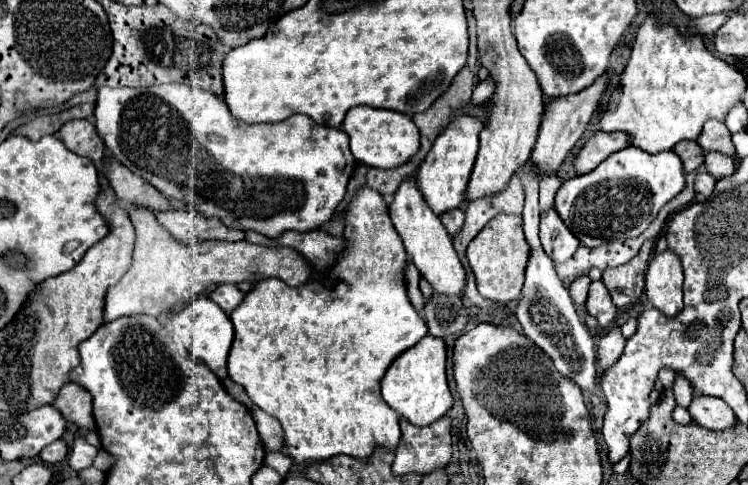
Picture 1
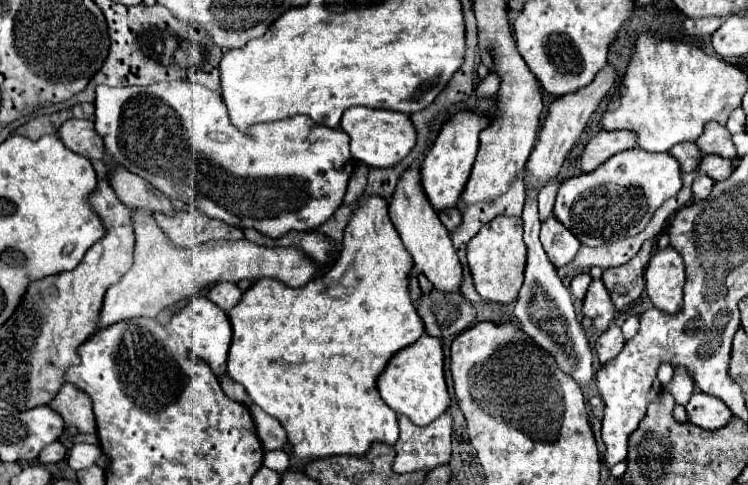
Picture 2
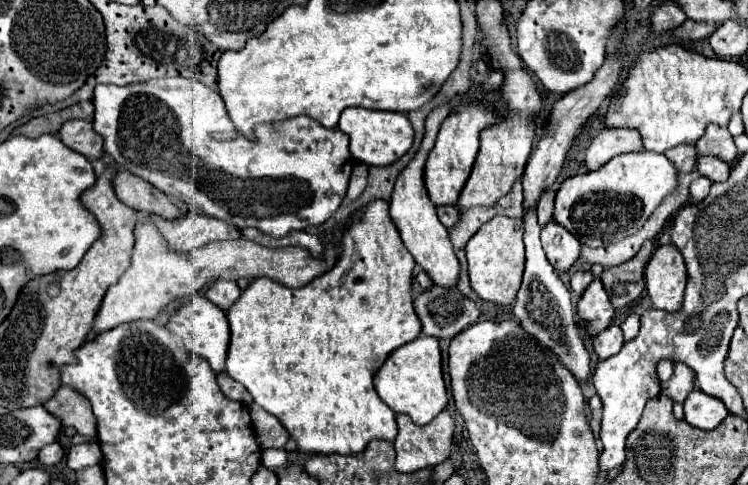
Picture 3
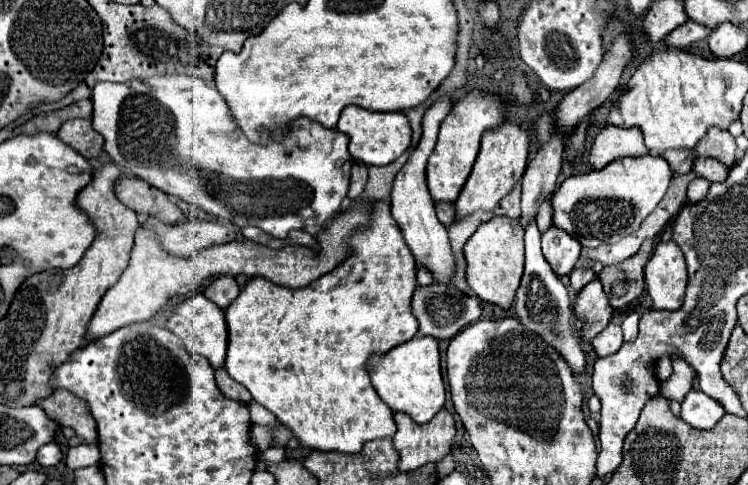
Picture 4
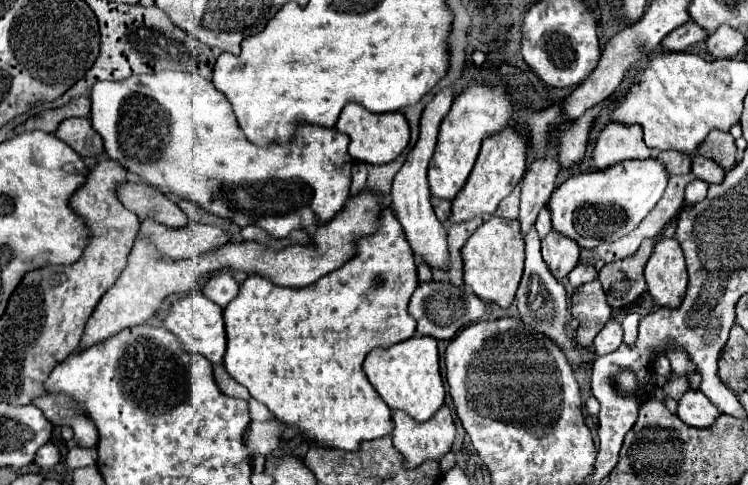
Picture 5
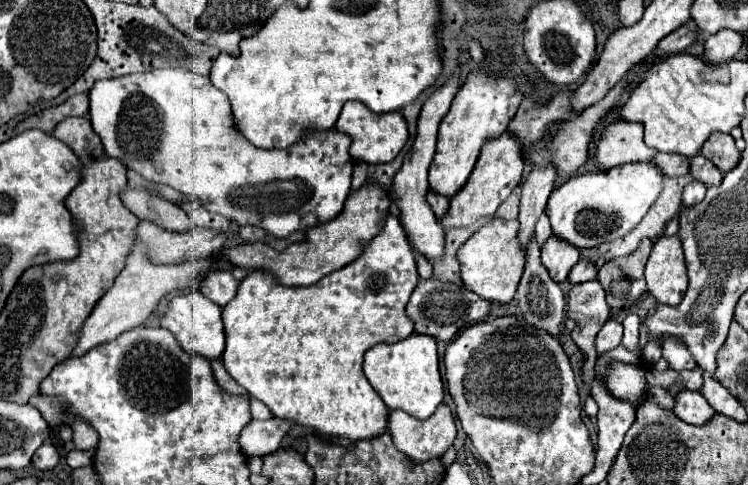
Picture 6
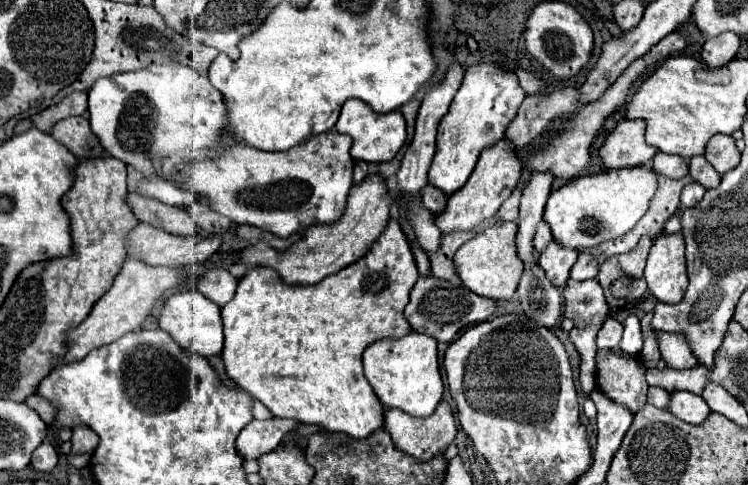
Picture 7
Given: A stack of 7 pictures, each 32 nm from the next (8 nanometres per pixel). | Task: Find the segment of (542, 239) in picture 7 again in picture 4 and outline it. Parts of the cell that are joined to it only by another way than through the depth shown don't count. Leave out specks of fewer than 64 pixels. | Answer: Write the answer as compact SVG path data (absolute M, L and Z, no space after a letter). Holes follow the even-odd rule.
M544 200L540 210L538 210L538 216L536 216L536 226L540 230L540 234L544 234L550 226L552 226L552 210L550 210L550 200Z

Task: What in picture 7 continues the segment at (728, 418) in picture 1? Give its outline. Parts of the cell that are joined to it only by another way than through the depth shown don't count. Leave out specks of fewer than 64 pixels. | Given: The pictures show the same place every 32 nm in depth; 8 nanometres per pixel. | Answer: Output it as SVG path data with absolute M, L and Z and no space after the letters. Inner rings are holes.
M672 392L668 410L676 418L688 424L702 424L704 418L710 414L710 408L706 406L706 402L700 396L694 396L690 392Z

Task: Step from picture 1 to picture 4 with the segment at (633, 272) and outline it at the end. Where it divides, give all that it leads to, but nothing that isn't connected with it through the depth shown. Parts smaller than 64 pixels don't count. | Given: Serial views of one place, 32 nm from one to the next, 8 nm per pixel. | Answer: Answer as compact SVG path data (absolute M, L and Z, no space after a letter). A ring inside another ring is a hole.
M644 240L634 256L618 264L604 266L604 270L598 274L598 280L602 282L612 308L624 308L644 292L644 266L652 250L654 240Z

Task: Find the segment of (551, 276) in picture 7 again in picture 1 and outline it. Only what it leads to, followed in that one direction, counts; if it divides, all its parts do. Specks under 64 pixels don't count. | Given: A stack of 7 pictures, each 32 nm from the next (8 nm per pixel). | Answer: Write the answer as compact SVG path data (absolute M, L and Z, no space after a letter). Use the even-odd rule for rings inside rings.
M550 210L548 214L542 214L540 218L540 242L544 252L556 264L572 258L580 246L580 242L564 226L564 222L558 220L558 214L554 210Z

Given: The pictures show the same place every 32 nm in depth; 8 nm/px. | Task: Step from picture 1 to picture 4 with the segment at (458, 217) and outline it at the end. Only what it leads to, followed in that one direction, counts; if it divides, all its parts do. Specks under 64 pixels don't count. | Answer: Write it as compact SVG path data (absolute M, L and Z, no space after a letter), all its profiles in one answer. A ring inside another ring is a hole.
M434 202L434 208L436 208L436 214L438 214L438 220L448 226L452 220L454 220L454 206L448 202Z

